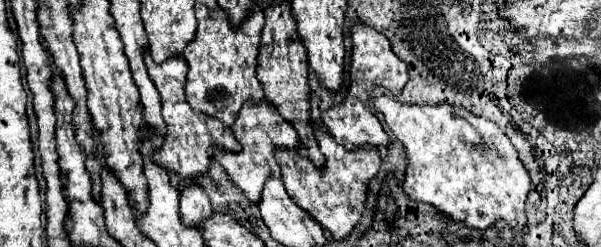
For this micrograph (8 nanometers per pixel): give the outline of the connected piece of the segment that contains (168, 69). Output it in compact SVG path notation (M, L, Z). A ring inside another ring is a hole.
M145 52L145 64L149 68L149 78L153 80L153 84L157 86L157 90L161 94L163 120L167 126L163 146L151 154L151 158L157 164L165 166L167 170L177 172L185 180L195 180L199 174L207 172L209 158L213 154L211 152L213 144L219 148L225 148L225 150L233 150L233 152L239 150L239 144L229 128L225 128L217 118L211 118L211 116L191 110L189 102L185 100L185 92L183 92L185 80L187 80L187 62L181 56L171 56L169 60L155 64L149 56L149 52Z

